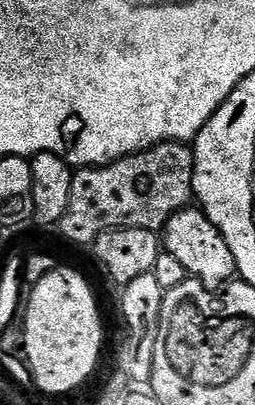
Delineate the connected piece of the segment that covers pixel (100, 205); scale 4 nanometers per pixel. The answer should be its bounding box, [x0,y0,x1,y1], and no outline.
[59,142,194,247]

